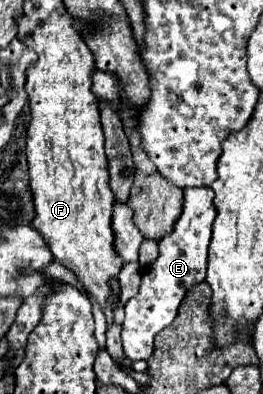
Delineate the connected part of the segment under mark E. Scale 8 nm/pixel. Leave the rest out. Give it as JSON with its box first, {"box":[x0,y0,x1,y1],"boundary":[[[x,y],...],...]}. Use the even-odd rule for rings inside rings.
{"box":[121,187,215,359],"boundary":[[[193,187],[185,189],[183,213],[173,225],[173,231],[159,241],[159,257],[155,263],[143,269],[141,289],[125,305],[125,323],[121,331],[123,351],[133,359],[147,359],[153,353],[153,337],[173,323],[177,309],[187,295],[187,291],[205,281],[207,269],[207,247],[211,241],[211,225],[215,219],[213,189],[211,187]]]}

